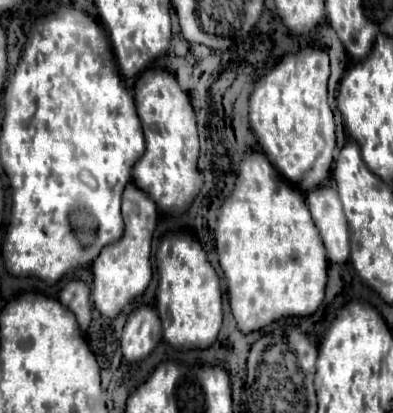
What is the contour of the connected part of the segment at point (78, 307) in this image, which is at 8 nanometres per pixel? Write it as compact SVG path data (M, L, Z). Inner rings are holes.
M82 281L66 283L66 287L60 291L60 303L74 313L80 329L86 331L92 321L92 303L88 285Z

